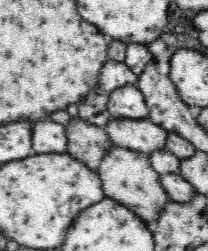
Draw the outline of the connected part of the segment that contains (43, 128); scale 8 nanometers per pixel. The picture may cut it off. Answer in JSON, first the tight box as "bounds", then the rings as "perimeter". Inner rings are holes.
{"bounds":[33,120,67,154],"perimeter":[[[43,120],[39,124],[35,124],[35,132],[33,132],[33,146],[37,154],[61,154],[67,150],[67,130],[63,124],[59,122],[49,122]]]}

